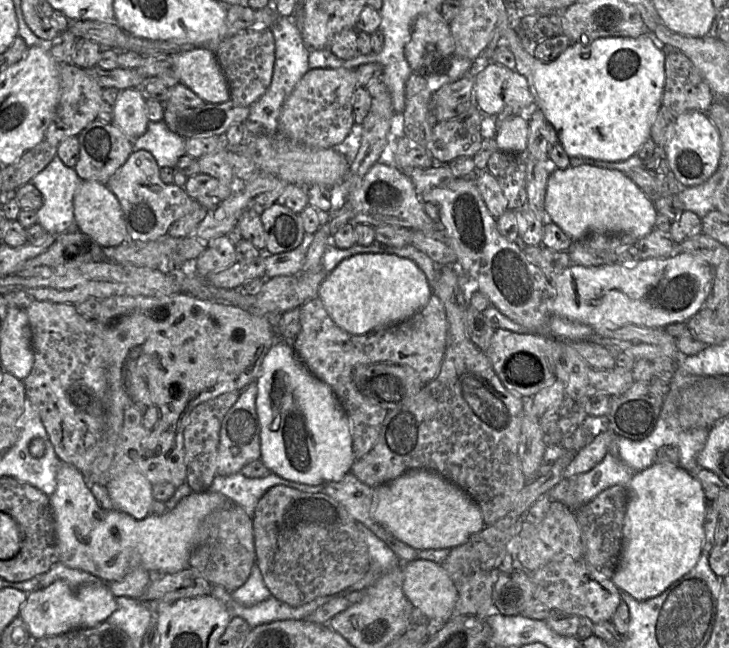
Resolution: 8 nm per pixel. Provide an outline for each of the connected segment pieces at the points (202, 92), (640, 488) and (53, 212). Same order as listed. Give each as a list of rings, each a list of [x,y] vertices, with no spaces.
[[[195,47],[172,55],[172,69],[180,82],[207,103],[230,100],[227,78],[210,47]]]
[[[655,463],[637,472],[628,485],[629,499],[623,525],[623,545],[611,581],[621,591],[639,601],[661,595],[697,564],[704,544],[707,500],[699,480],[680,466]]]
[[[56,155],[52,161],[29,182],[43,195],[43,206],[37,211],[37,223],[49,234],[59,236],[68,230],[76,230],[74,217],[74,194],[82,180],[74,168],[66,166]]]

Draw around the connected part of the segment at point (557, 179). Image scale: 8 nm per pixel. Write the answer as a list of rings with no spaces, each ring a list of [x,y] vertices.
[[[592,165],[555,169],[549,176],[544,201],[546,219],[556,224],[574,242],[590,234],[627,234],[640,240],[655,228],[654,202],[624,173]]]

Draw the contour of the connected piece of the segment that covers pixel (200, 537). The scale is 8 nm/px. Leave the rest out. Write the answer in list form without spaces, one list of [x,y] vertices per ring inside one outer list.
[[[61,463],[56,477],[56,490],[50,496],[55,519],[57,560],[69,568],[78,569],[97,576],[105,583],[121,580],[131,570],[142,567],[148,572],[171,574],[189,568],[192,553],[206,542],[206,517],[213,511],[227,507],[231,502],[219,492],[191,492],[171,510],[162,515],[149,515],[135,519],[117,509],[101,508],[90,490],[89,480],[73,466]]]

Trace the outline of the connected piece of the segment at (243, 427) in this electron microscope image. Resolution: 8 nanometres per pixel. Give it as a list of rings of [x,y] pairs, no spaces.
[[[250,383],[223,418],[217,459],[217,475],[240,473],[249,462],[260,460],[260,423],[256,412],[257,384]]]

